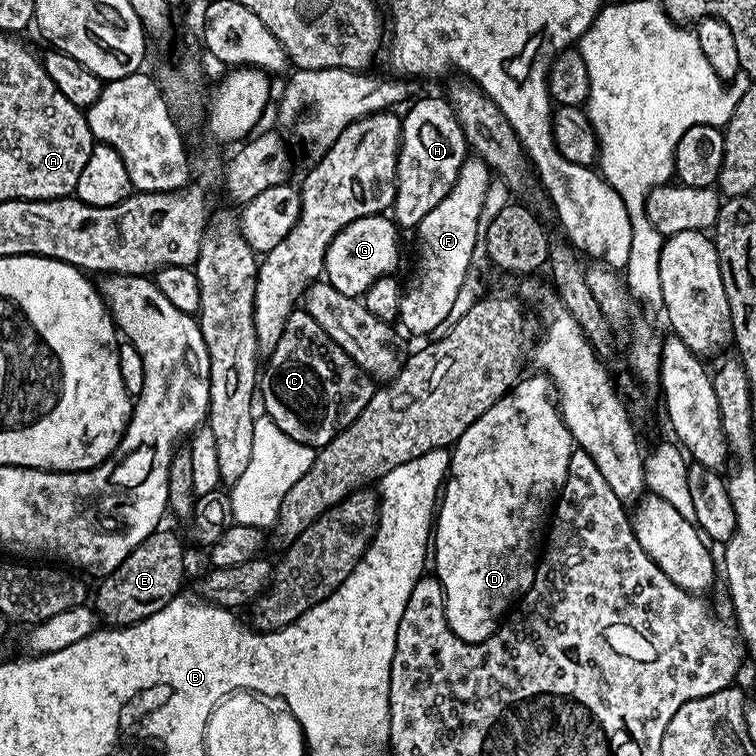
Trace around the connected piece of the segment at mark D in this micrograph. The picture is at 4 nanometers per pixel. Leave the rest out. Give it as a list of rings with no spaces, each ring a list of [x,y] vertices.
[[[535,375],[517,380],[508,395],[458,438],[434,517],[434,575],[444,591],[446,622],[458,638],[471,644],[493,636],[509,609],[530,590],[542,552],[542,533],[568,477],[574,441],[554,403],[553,385],[547,376]]]

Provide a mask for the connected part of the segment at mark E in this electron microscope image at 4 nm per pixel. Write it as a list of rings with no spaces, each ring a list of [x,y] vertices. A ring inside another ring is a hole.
[[[157,530],[145,540],[114,571],[99,581],[100,589],[94,592],[96,615],[108,626],[137,624],[150,614],[158,614],[176,596],[181,595],[184,584],[184,544],[172,532]]]

